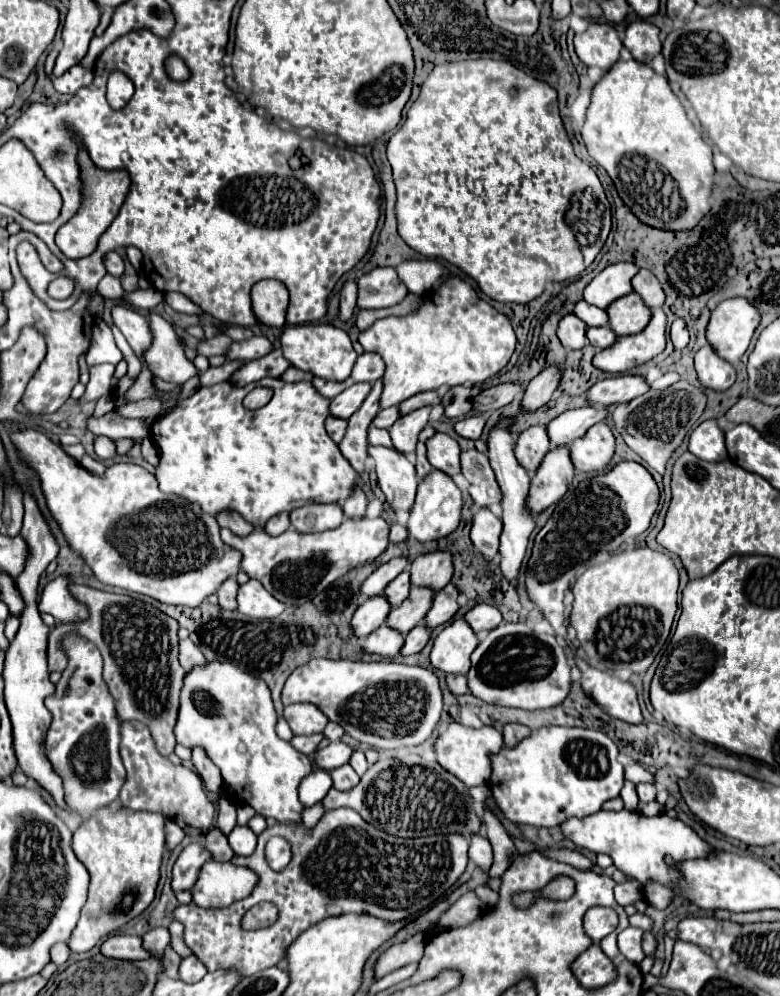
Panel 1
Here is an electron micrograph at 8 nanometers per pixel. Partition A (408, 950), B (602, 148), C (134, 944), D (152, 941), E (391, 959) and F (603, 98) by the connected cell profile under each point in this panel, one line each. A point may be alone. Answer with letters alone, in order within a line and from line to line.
A E
B F
C
D

